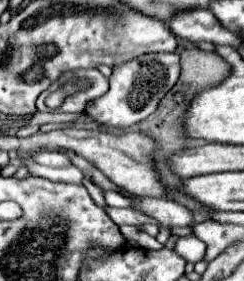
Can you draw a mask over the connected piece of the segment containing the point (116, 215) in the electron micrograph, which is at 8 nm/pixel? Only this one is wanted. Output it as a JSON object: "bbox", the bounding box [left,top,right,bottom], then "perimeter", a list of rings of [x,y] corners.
{"bbox":[105,208,157,226],"perimeter":[[[107,208],[105,210],[107,216],[117,224],[117,226],[123,226],[123,224],[143,224],[143,222],[151,222],[151,224],[157,224],[153,218],[149,218],[147,214],[139,212],[139,210],[133,210],[133,208]]]}

